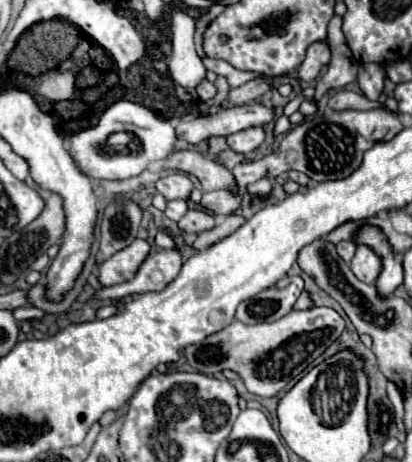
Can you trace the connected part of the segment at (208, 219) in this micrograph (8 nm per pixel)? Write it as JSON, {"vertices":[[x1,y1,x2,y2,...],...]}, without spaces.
{"vertices":[[188,210,184,218,178,220,178,228,188,234,200,234,204,230,214,228,216,218,204,210]]}

